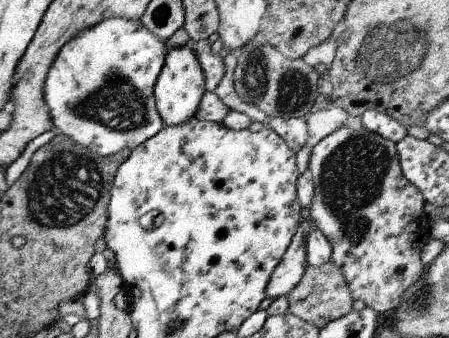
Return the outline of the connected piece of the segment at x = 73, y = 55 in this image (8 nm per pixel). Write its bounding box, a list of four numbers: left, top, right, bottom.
[44,18,168,156]

